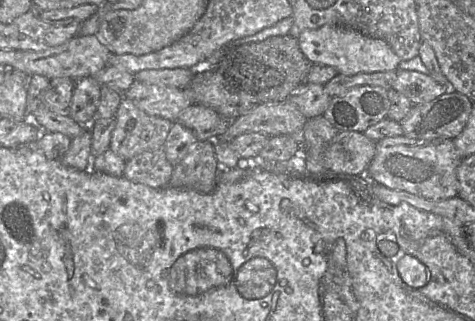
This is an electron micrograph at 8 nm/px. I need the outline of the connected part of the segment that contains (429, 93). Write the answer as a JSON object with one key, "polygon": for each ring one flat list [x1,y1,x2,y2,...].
{"polygon":[[397,69,392,88,405,95,413,105,430,102,448,91,429,74,403,69]]}

